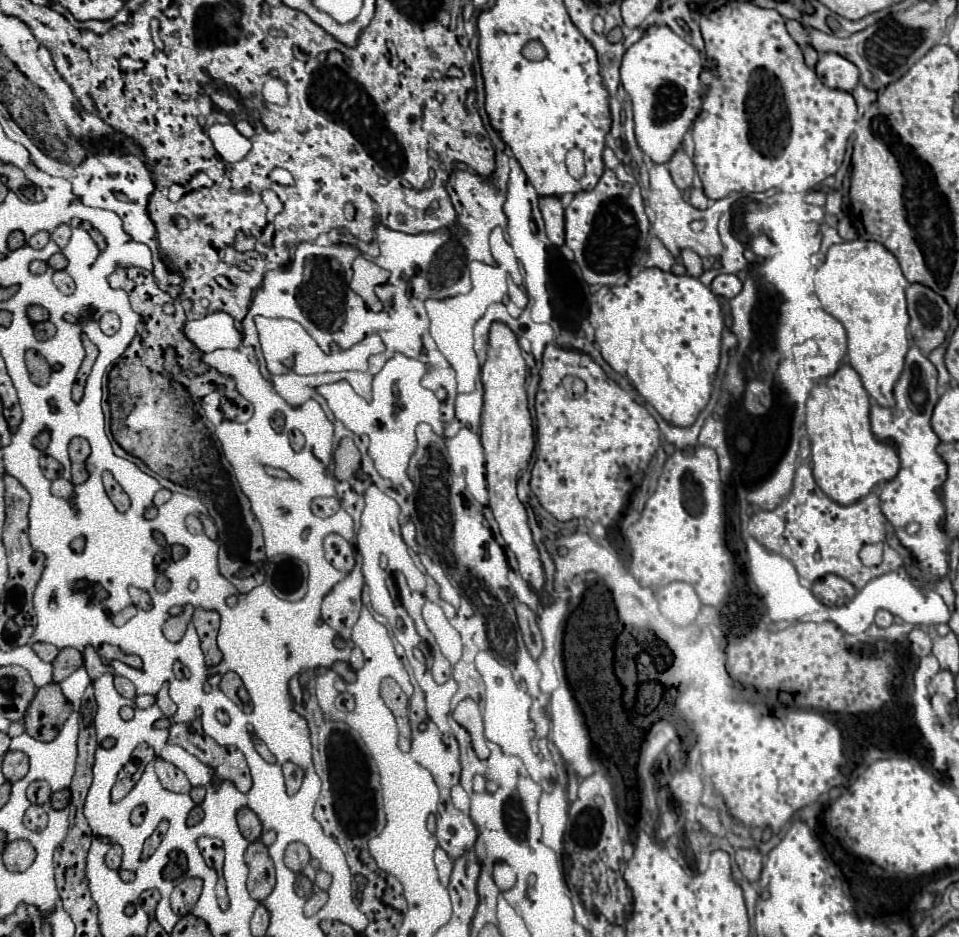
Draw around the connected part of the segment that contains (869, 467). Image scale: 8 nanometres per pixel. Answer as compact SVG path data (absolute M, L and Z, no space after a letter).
M842 364L832 376L820 380L806 400L806 430L812 442L816 484L838 504L864 498L876 484L892 480L900 468L896 446L878 440L870 430L870 396L854 368Z

